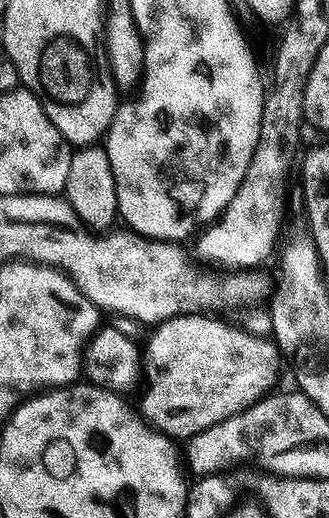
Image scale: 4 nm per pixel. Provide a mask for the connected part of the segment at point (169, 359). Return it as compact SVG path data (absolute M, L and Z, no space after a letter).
M206 313L180 314L177 318L169 318L165 322L158 323L155 330L145 342L145 386L147 382L147 392L143 396L143 406L141 413L156 430L162 430L164 434L172 439L189 440L193 435L200 434L202 430L208 430L213 424L223 422L227 418L232 418L234 414L240 414L243 410L248 410L251 405L258 402L260 398L266 398L268 394L276 389L275 381L279 378L279 355L281 350L270 337L259 337L248 332L246 329L238 330L235 326L226 326L223 322L218 322L218 317L208 316Z

